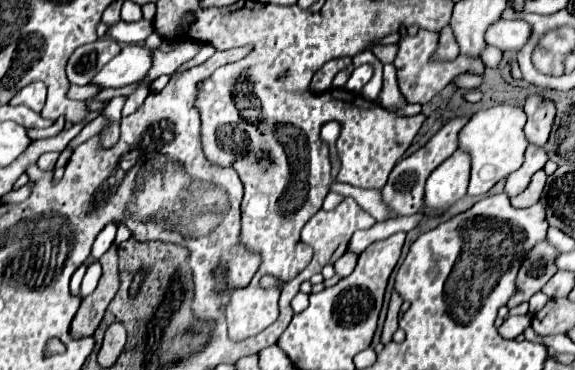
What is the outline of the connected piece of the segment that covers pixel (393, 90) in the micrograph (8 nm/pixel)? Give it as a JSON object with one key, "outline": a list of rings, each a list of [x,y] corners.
{"outline":[[[393,63],[383,66],[383,86],[378,97],[378,103],[385,108],[392,105],[407,105],[406,100],[404,100],[398,88],[396,69]]]}

